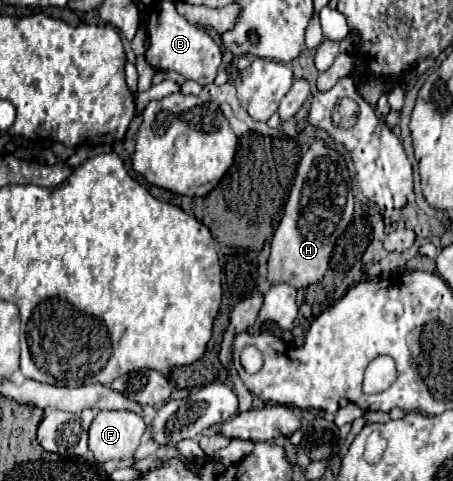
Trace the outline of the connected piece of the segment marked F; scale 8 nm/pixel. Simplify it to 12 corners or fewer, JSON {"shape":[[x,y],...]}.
{"shape":[[100,410],[88,446],[98,464],[132,458],[146,424],[130,410]]}

